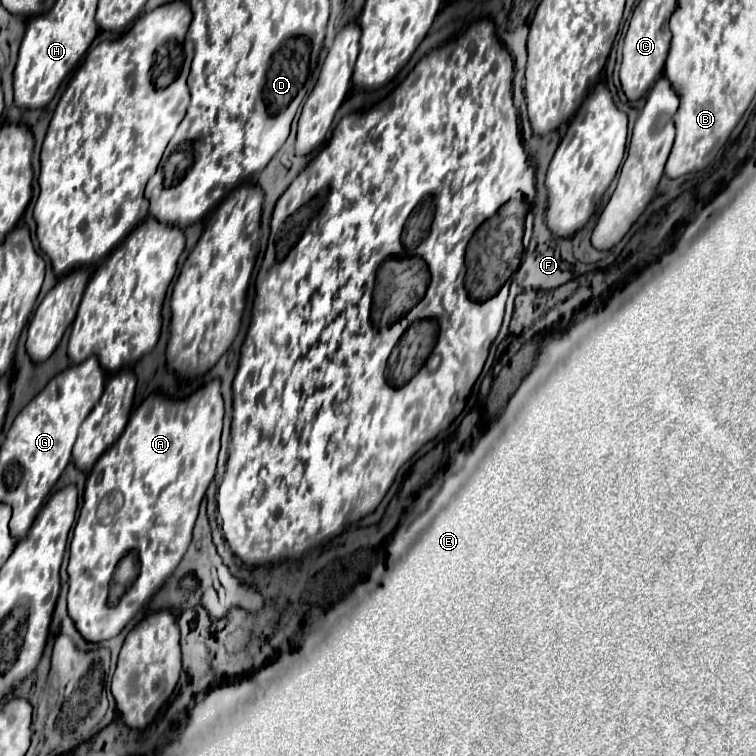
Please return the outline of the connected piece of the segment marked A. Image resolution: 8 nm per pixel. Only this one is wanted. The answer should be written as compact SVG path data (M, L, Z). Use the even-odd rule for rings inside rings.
M219 378L207 382L205 386L201 386L199 390L195 390L193 394L189 394L189 396L183 398L183 400L178 400L176 394L175 399L173 399L161 392L154 392L145 398L135 410L132 404L129 422L127 422L125 426L125 432L119 436L119 440L117 440L111 448L107 448L107 450L103 452L103 456L95 462L95 466L93 466L91 472L87 474L87 484L85 484L85 494L83 494L83 502L85 502L85 504L81 506L81 512L79 512L79 518L77 518L77 524L75 524L75 530L73 530L73 540L71 540L71 546L69 546L71 556L69 556L69 566L67 566L67 572L69 572L69 594L67 594L69 616L71 616L71 620L75 622L77 630L81 632L81 636L83 636L85 640L89 640L89 642L99 642L99 640L107 640L107 638L117 636L117 634L123 630L123 626L125 626L125 624L137 614L137 610L145 604L145 600L149 600L149 598L153 596L153 592L157 592L159 586L161 586L161 584L169 578L169 574L177 568L179 560L183 558L183 554L185 554L185 550L187 550L187 546L189 546L189 542L191 542L191 530L193 530L193 524L195 524L195 518L197 518L197 512L199 512L199 504L201 504L201 500L203 500L203 496L205 496L205 490L207 490L207 486L209 486L209 482L213 480L213 474L215 474L217 454L219 454L219 438L221 438L223 428L223 418L224 401L221 394L221 380L219 380ZM115 492L121 492L121 496L123 496L123 506L117 508L117 512L115 512L115 520L113 520L115 524L99 524L97 506L99 506L99 502L101 502L105 496L109 496L109 500L111 500ZM131 548L137 548L137 552L139 552L139 564L141 564L139 576L137 576L137 580L129 586L129 590L123 594L123 598L121 598L117 604L109 606L109 604L107 604L107 592L109 592L109 580L111 580L113 568L117 566L117 562L119 562Z

